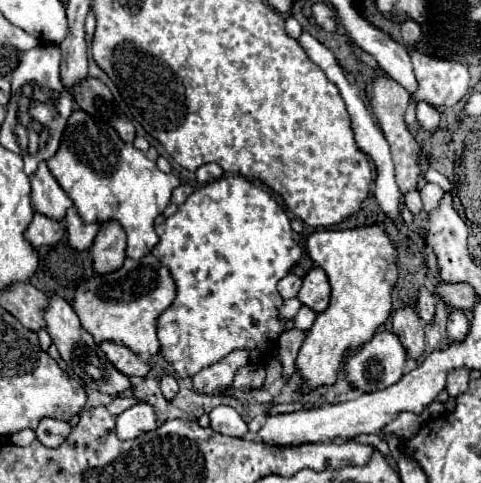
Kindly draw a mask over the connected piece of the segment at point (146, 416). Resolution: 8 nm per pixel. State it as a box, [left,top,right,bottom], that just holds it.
[117,403,157,439]

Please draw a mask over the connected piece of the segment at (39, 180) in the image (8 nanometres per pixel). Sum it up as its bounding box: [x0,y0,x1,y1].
[31,161,73,221]

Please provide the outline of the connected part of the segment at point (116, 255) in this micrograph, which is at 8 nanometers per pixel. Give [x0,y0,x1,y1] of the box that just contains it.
[91,221,127,273]

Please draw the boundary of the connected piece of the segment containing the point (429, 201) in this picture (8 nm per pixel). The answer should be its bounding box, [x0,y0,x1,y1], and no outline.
[419,183,445,213]

